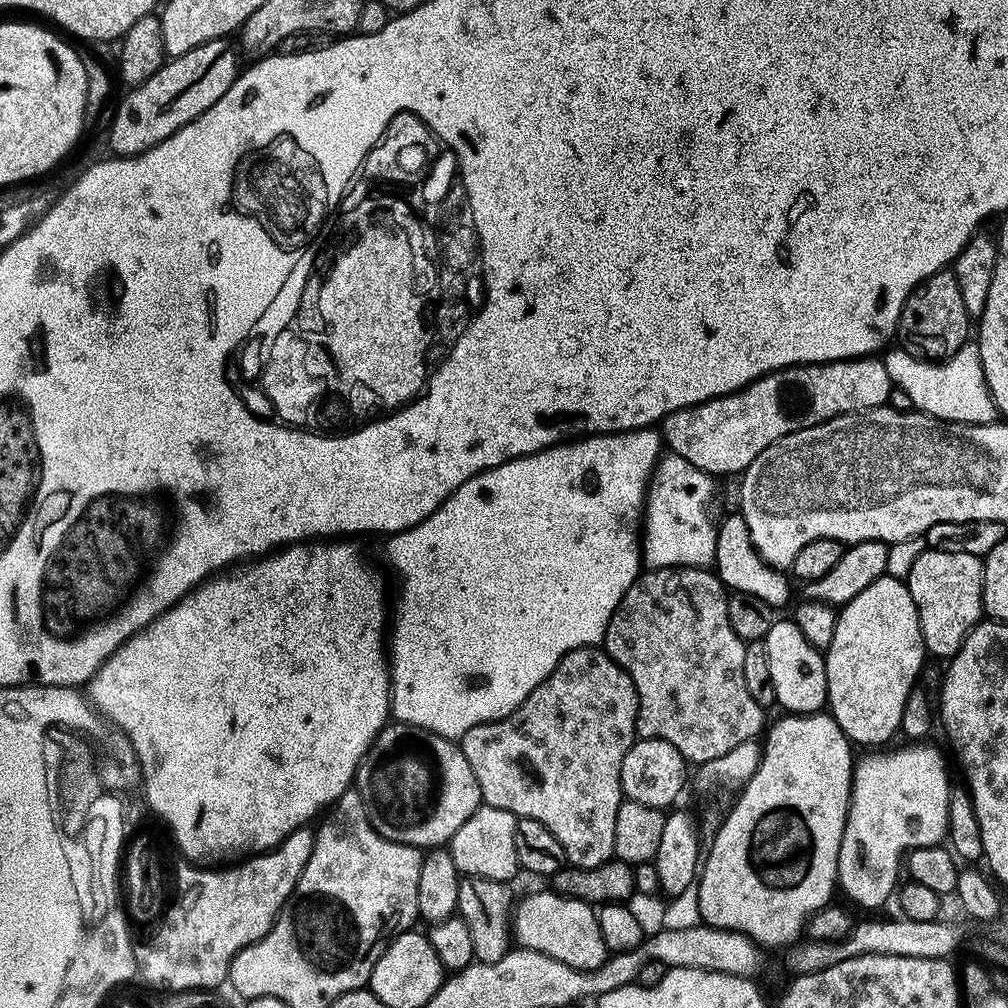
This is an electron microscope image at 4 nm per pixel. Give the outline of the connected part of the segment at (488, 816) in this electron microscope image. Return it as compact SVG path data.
M481 806L476 813L452 835L450 851L457 872L468 878L508 882L518 872L516 862L517 817L506 810Z

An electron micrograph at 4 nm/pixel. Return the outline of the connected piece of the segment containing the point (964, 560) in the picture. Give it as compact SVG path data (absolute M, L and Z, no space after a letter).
M928 548L910 566L906 583L910 598L914 598L925 653L929 657L955 656L968 633L985 615L983 559L974 554Z

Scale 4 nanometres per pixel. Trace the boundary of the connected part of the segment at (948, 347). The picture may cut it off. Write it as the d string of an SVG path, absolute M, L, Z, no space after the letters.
M951 270L934 273L930 279L923 280L906 298L900 311L898 344L915 360L943 362L969 339L966 305L962 303L962 290L958 290L956 276Z

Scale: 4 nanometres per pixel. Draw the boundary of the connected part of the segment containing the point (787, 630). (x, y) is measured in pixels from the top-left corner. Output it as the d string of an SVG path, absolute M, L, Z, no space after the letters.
M776 618L765 634L764 645L766 646L766 659L770 661L770 682L774 682L774 694L776 704L784 707L783 711L797 716L809 716L812 712L819 712L828 703L828 679L826 678L826 666L824 665L825 653L821 649L810 646L806 642L806 634L798 630L795 619Z

